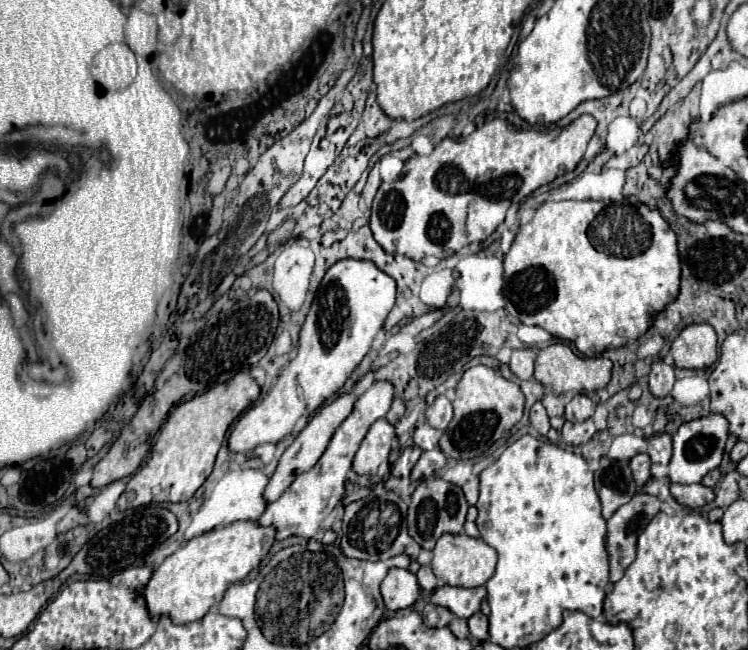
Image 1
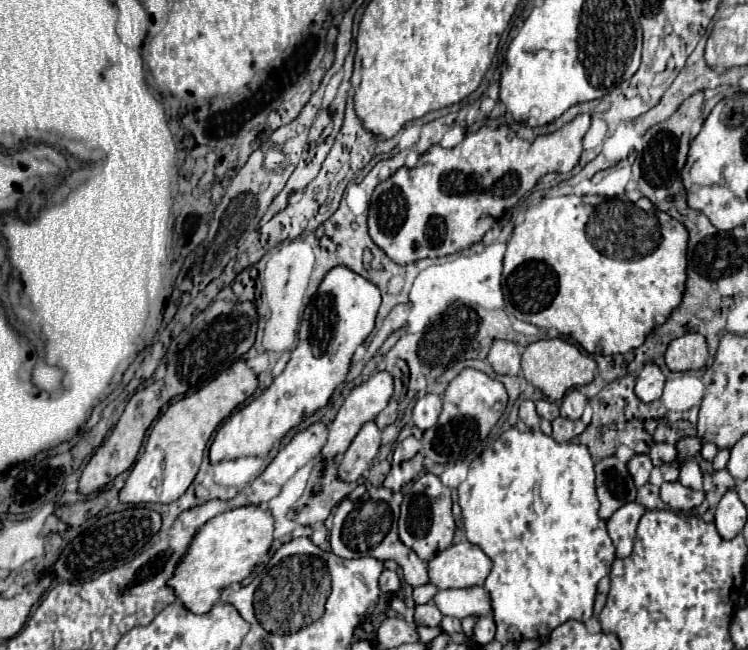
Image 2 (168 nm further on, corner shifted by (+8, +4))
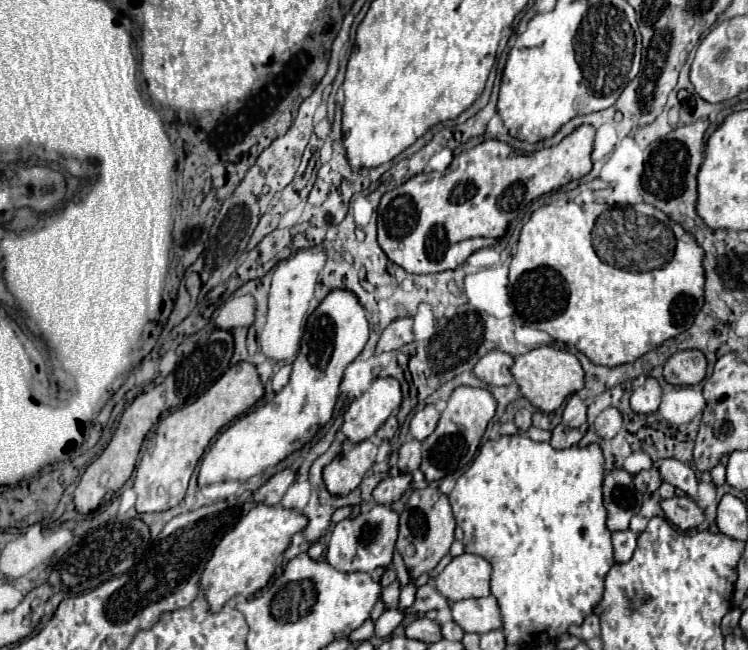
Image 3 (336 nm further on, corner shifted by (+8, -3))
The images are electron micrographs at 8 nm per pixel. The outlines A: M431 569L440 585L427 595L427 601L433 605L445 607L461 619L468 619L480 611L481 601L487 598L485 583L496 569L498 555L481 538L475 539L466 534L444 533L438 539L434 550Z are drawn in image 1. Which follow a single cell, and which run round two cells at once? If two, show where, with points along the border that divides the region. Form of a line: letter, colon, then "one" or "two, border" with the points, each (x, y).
A: two, border (440, 584), (445, 583), (467, 587), (484, 586)

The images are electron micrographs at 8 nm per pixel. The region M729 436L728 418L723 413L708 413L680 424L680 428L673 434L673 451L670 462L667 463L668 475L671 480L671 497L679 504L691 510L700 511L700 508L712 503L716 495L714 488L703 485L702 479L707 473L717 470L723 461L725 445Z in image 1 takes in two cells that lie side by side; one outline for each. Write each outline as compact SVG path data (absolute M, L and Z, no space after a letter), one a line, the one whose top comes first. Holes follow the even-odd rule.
M708 413L680 424L680 428L673 434L673 451L670 462L667 463L667 478L671 483L681 483L682 485L691 485L702 482L707 473L717 470L723 461L725 445L729 436L728 418L723 413Z
M702 482L691 485L671 483L669 490L671 497L676 502L697 511L700 511L700 508L705 505L712 503L716 497L714 495L714 488L707 487Z

